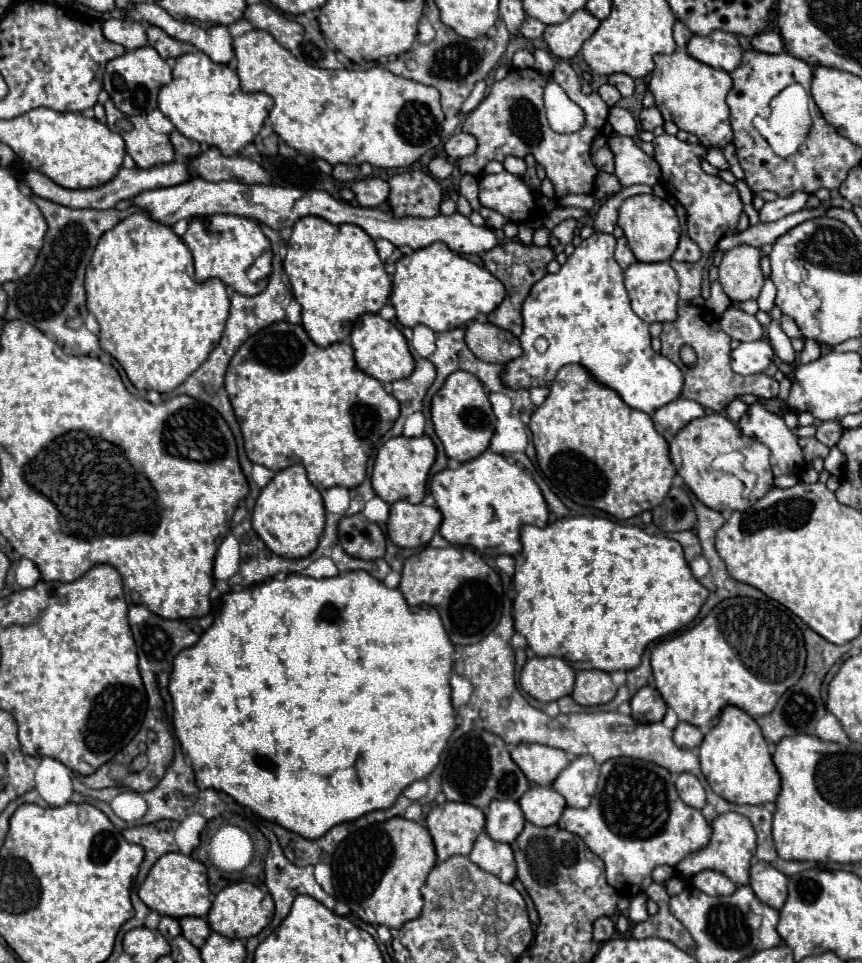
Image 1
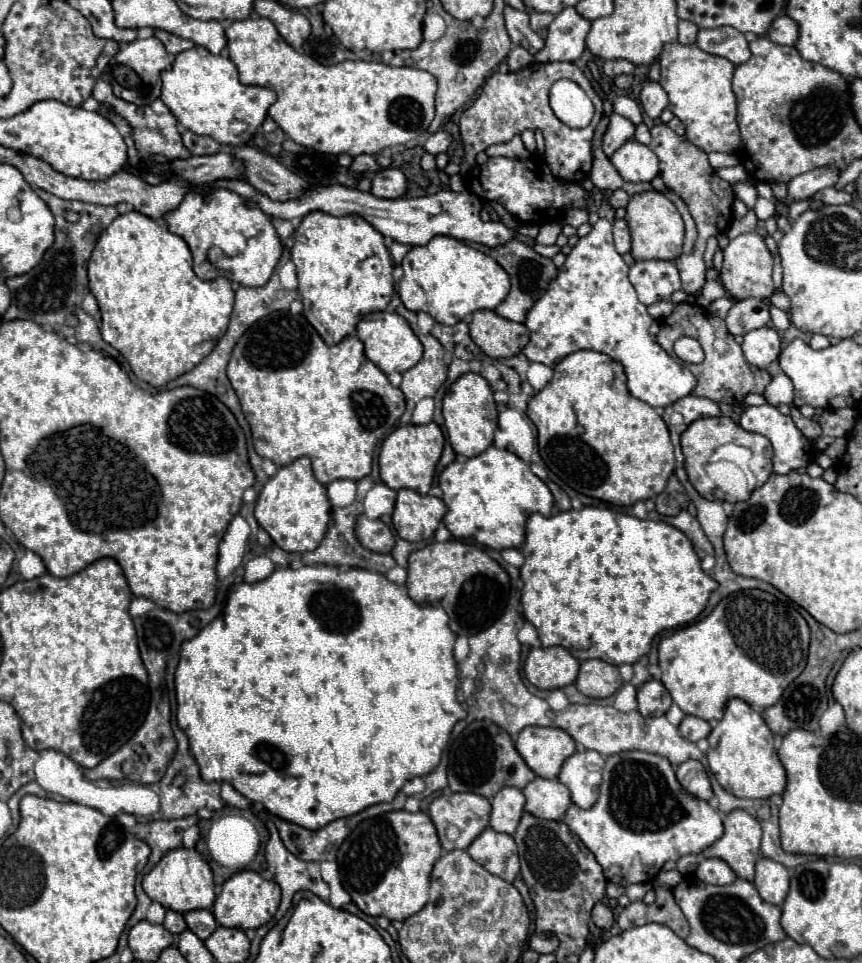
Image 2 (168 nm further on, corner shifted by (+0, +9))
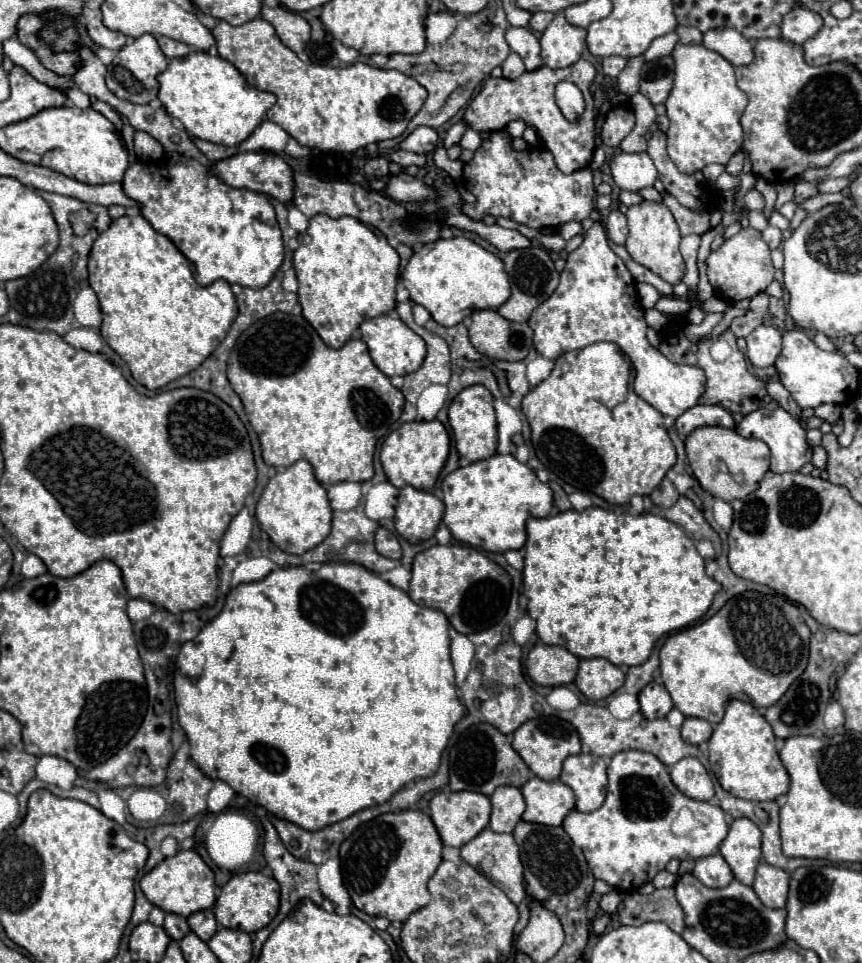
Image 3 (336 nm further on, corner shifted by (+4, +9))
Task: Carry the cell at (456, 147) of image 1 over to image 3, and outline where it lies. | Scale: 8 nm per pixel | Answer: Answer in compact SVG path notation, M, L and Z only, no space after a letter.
M417 127L417 129L401 143L401 149L427 155L427 153L435 151L437 141L439 141L439 135L437 135L435 129L431 129L431 127Z

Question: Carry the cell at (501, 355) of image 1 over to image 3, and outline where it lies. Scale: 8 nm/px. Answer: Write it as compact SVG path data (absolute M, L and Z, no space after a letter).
M479 309L471 315L469 339L489 359L521 361L533 347L533 329L527 323L507 321L493 309Z

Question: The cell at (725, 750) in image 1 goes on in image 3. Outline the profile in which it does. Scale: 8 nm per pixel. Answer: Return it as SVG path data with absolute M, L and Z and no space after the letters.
M737 699L729 701L721 723L715 727L709 739L709 765L725 791L747 801L773 801L779 795L785 795L789 789L789 775L777 755L775 735L769 723L763 719L763 715L751 703L745 703L745 701L737 701Z

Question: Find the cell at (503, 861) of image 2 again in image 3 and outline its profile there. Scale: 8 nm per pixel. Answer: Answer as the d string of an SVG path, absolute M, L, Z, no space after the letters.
M485 827L475 839L471 839L469 843L465 843L461 847L461 857L477 871L481 871L487 879L491 879L497 887L501 887L505 891L505 895L519 905L525 899L525 887L523 887L523 865L519 861L519 847L513 839L513 835L505 835L505 833L495 833L489 827Z

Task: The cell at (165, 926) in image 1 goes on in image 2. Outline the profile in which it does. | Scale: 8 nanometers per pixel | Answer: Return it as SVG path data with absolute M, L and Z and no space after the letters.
M167 911L163 925L165 925L167 931L171 931L171 933L175 933L175 935L179 935L179 933L183 933L183 931L187 929L187 923L185 923L183 915L177 913L177 911Z

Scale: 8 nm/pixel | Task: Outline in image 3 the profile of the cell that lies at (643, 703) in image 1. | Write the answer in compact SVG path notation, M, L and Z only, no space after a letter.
M655 681L643 687L643 691L639 693L639 705L641 705L641 715L645 715L647 719L665 717L673 709L671 695L661 683Z

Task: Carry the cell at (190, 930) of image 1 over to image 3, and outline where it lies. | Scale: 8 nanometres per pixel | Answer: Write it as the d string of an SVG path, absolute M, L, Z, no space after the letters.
M205 909L205 911L197 911L193 915L187 917L187 923L191 927L191 931L201 939L201 941L209 941L213 937L213 933L219 929L217 921L215 921L215 915L211 909Z

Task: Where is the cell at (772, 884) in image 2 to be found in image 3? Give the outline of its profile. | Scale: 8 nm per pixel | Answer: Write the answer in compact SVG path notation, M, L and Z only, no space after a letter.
M761 863L755 873L753 889L765 907L773 907L773 909L785 907L787 889L789 889L789 875L779 867Z

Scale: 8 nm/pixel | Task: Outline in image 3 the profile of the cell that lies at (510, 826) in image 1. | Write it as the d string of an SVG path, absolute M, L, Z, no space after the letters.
M497 787L497 791L489 799L493 805L489 827L495 833L511 833L525 811L521 791L517 787Z

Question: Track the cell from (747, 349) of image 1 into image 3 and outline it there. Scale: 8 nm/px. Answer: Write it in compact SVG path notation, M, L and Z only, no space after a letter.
M759 325L747 335L747 357L755 367L769 367L781 353L781 333L771 325Z

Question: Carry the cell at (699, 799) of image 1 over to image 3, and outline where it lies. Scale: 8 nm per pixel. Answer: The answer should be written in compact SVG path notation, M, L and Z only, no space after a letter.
M685 757L679 763L675 763L671 767L671 779L677 785L677 789L691 799L709 801L715 795L713 781L697 757Z

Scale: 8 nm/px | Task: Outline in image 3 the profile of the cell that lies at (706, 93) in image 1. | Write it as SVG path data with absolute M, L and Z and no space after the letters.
M675 45L671 53L675 61L675 77L673 77L673 89L665 101L667 117L671 121L667 131L667 153L671 161L679 167L683 173L695 173L703 169L709 163L721 163L727 165L733 153L741 149L743 143L743 129L739 125L739 117L747 105L747 95L735 85L735 71L733 65L723 59L719 53L703 47L703 45Z

